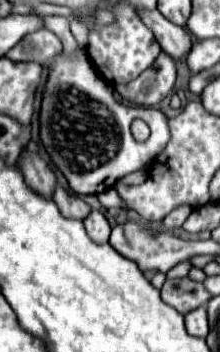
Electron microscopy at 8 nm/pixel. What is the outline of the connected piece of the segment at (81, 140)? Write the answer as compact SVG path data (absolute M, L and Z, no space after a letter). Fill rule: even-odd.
M78 49L78 55L60 53L58 59L50 63L38 123L46 153L76 195L104 193L124 175L150 169L156 155L166 147L166 141L170 141L166 115L154 107L126 107L118 103L112 87L94 71L84 49ZM138 117L144 119L152 131L146 143L136 143L130 133L130 123Z

